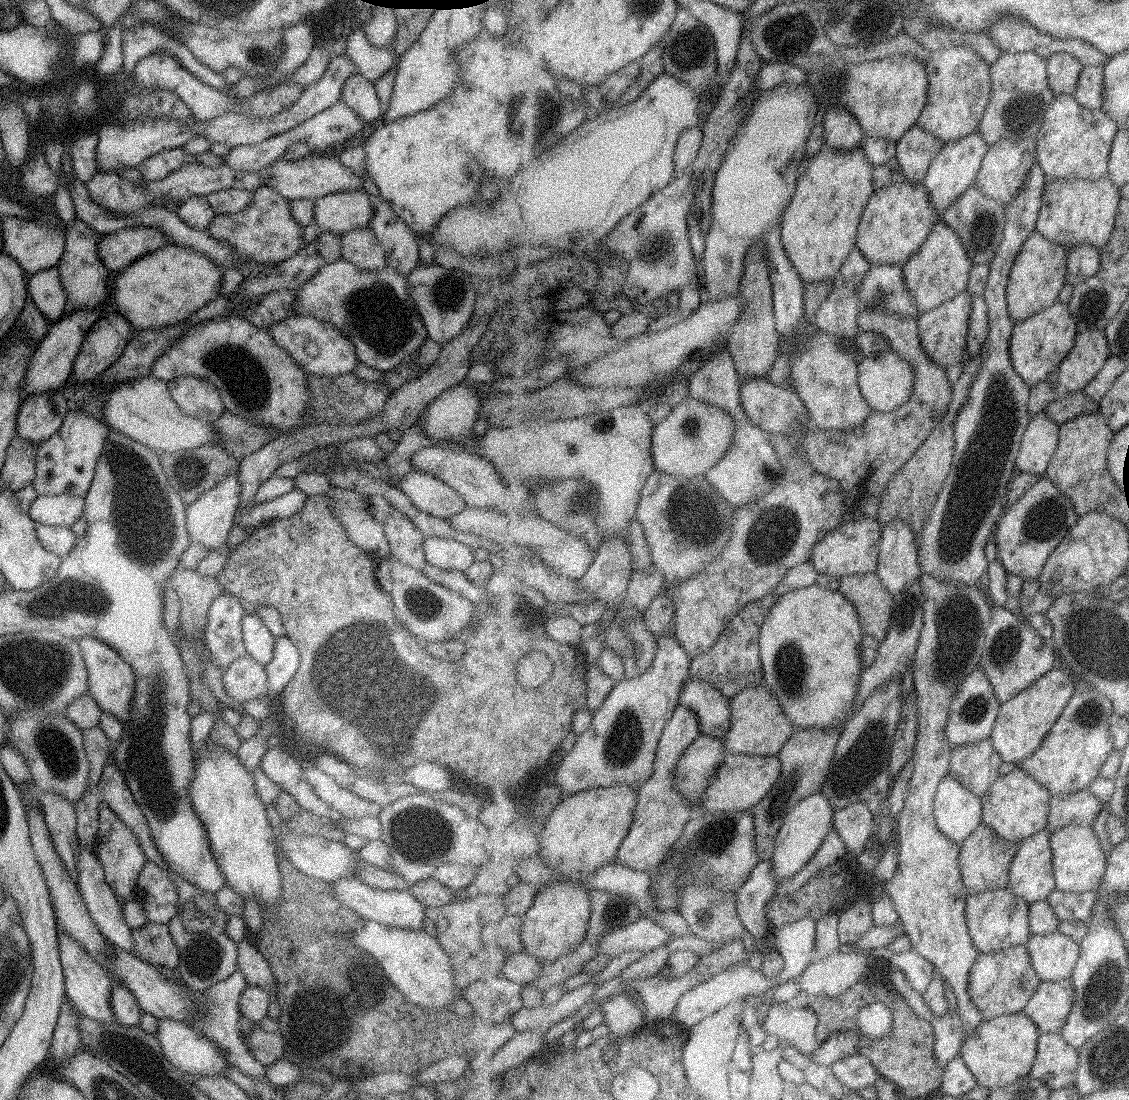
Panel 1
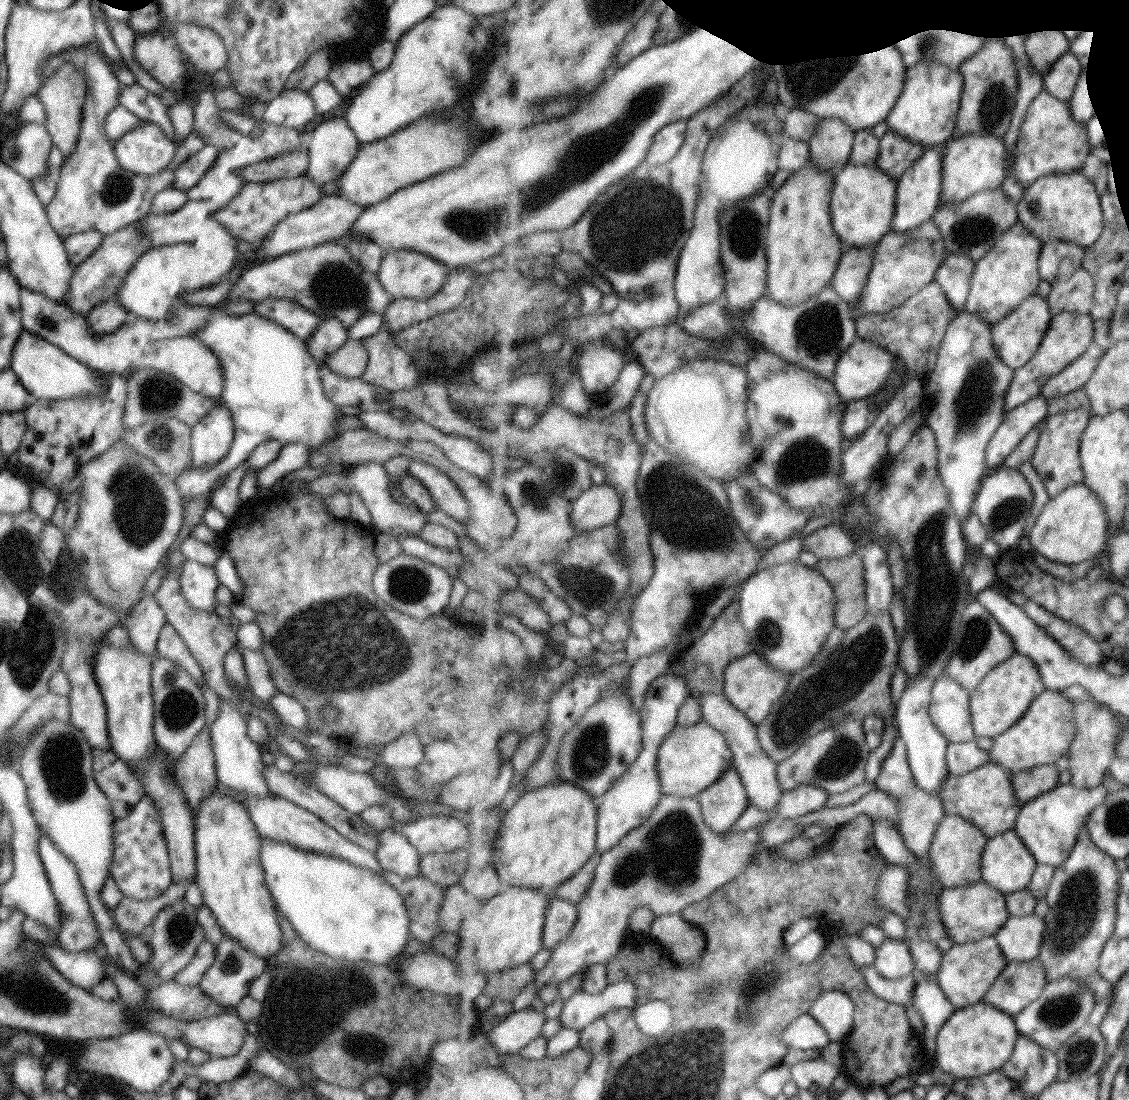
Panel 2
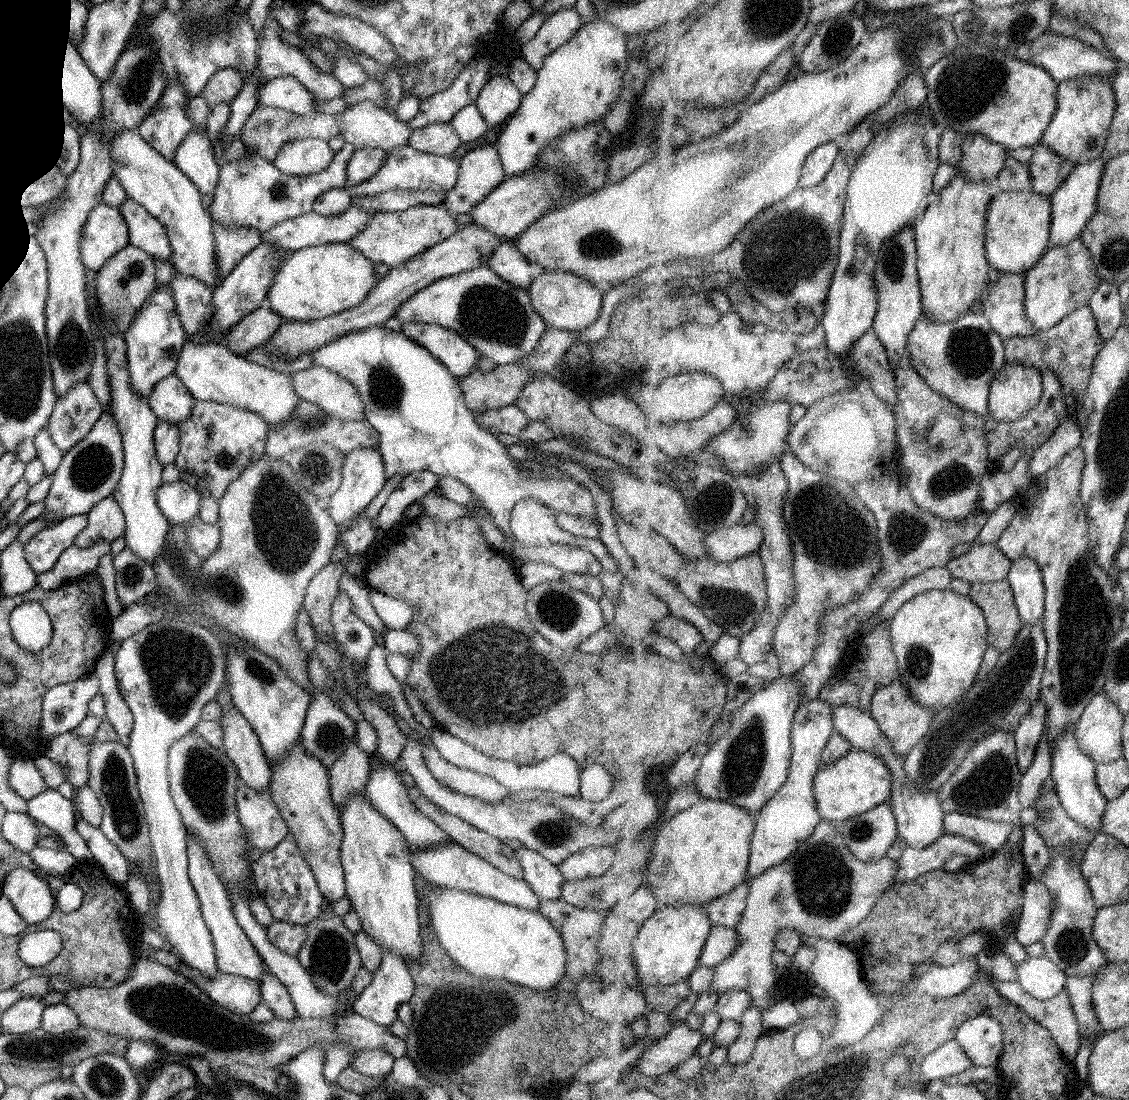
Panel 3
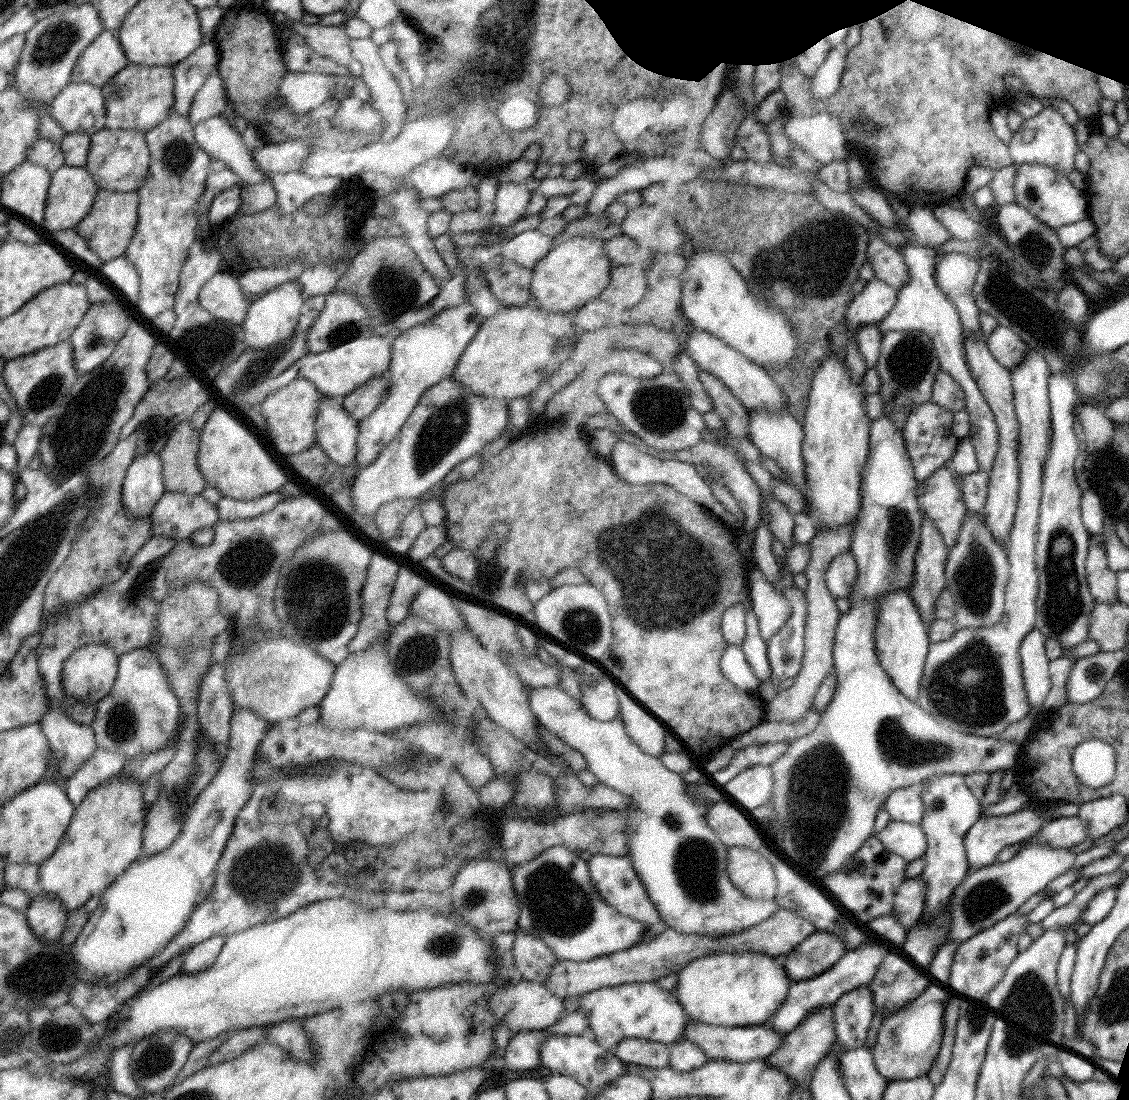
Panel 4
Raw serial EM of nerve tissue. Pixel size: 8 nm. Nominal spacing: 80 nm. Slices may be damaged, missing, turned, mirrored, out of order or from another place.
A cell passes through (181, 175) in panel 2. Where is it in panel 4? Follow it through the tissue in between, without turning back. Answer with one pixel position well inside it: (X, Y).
(630, 1089)

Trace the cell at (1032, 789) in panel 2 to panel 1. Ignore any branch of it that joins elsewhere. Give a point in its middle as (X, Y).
(1082, 807)

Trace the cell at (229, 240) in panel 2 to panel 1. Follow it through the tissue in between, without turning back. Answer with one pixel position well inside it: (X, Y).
(164, 288)

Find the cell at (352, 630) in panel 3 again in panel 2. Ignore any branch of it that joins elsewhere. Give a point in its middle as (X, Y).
(198, 582)

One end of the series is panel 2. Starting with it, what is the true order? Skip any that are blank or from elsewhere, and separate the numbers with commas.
2, 3, 4, 1

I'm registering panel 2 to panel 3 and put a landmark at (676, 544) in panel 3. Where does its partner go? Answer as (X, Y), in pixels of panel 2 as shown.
(527, 518)

